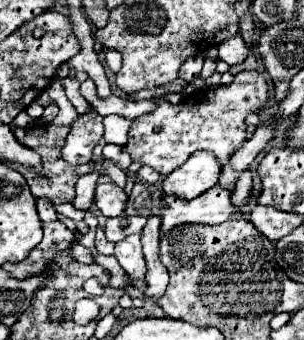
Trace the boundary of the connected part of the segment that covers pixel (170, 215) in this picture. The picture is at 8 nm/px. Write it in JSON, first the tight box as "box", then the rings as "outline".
{"box":[160,187,236,233],"outline":[[[212,187],[192,201],[166,195],[160,203],[162,213],[162,233],[168,233],[180,223],[202,223],[202,225],[220,225],[230,215],[236,213],[232,205],[232,189]]]}

